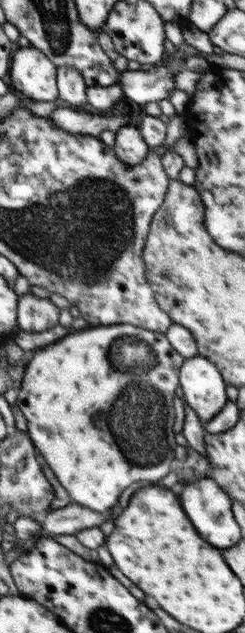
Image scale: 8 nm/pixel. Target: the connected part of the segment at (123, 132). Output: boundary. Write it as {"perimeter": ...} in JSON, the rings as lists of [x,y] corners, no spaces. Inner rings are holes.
{"perimeter":[[[123,126],[115,132],[115,136],[116,140],[112,147],[119,160],[130,166],[141,164],[144,161],[150,148],[142,138],[140,131],[138,132],[138,128]]]}

